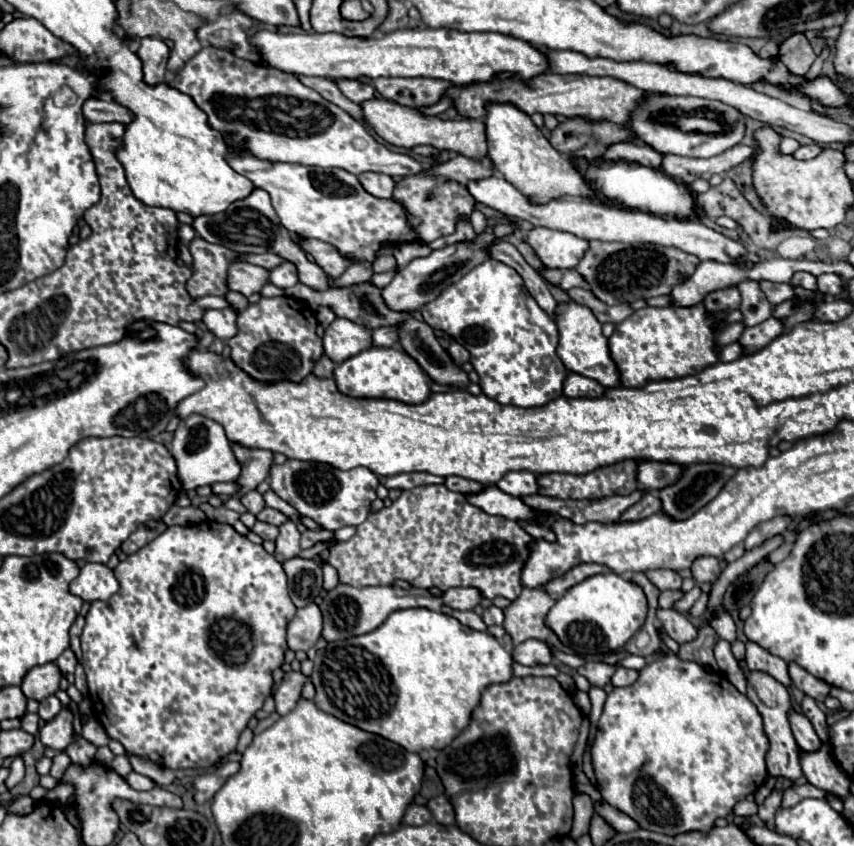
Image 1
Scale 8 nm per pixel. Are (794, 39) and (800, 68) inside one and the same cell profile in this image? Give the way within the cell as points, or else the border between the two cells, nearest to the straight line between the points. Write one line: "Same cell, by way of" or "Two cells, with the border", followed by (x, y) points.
Same cell, by way of (795, 54)

